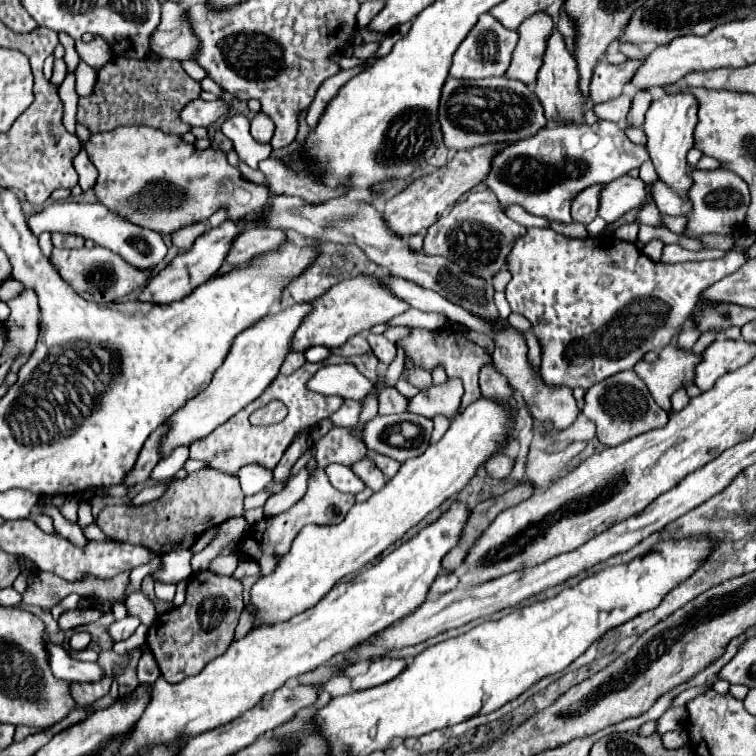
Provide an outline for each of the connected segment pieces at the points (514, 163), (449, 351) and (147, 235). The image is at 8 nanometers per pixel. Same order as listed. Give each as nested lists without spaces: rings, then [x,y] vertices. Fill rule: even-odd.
[[[612,121],[546,127],[534,137],[516,141],[496,155],[496,163],[492,163],[492,171],[484,183],[496,193],[502,211],[510,205],[520,205],[530,215],[568,225],[572,223],[572,217],[566,207],[580,191],[592,185],[606,185],[628,171],[638,169],[648,159],[646,145],[632,143],[622,127]]]
[[[410,327],[410,335],[396,341],[398,347],[404,349],[404,355],[408,355],[408,359],[424,369],[430,371],[438,365],[444,367],[448,377],[458,377],[464,383],[464,397],[460,403],[458,413],[462,413],[470,403],[474,403],[476,399],[480,399],[480,387],[478,387],[478,373],[484,365],[492,363],[492,357],[486,349],[482,349],[480,345],[472,343],[470,339],[466,339],[460,331],[452,331],[452,329],[420,329],[420,327]]]
[[[60,201],[60,203],[54,203],[54,205],[46,207],[44,213],[30,215],[28,217],[28,227],[32,229],[34,235],[40,235],[42,231],[50,231],[50,233],[58,231],[58,233],[74,233],[74,235],[92,239],[96,245],[118,253],[124,261],[128,261],[132,267],[138,267],[142,271],[150,269],[150,267],[156,267],[168,253],[168,247],[166,247],[160,233],[134,225],[126,217],[120,217],[120,215],[112,213],[102,203],[88,205],[88,203],[76,203],[76,201]]]

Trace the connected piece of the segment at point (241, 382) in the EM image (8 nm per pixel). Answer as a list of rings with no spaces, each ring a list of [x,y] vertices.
[[[302,301],[288,309],[282,309],[276,315],[266,315],[252,327],[244,329],[244,333],[240,333],[234,339],[232,351],[228,353],[224,365],[220,365],[214,371],[212,383],[200,395],[192,397],[180,411],[176,411],[172,419],[168,419],[170,431],[162,441],[162,453],[170,455],[174,447],[190,445],[192,441],[210,435],[216,427],[226,423],[232,415],[236,415],[240,409],[244,409],[248,403],[260,397],[262,391],[276,379],[286,355],[290,353],[290,341],[296,329],[300,327],[302,319],[310,311],[312,311],[312,305],[308,301]]]

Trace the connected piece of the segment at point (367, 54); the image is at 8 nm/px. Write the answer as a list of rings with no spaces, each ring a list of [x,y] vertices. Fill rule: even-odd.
[[[364,43],[361,46],[354,46],[353,57],[361,59],[373,58],[377,48],[378,43]]]

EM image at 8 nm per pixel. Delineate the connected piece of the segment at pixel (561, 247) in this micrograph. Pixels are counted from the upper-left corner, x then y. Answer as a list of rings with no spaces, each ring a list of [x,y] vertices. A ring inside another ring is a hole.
[[[528,229],[508,253],[506,269],[512,273],[512,279],[506,285],[506,299],[514,313],[524,315],[532,323],[532,331],[542,347],[540,373],[544,381],[576,389],[632,369],[648,351],[666,347],[682,331],[702,291],[738,271],[746,261],[746,247],[734,245],[722,259],[666,265],[654,263],[634,243],[616,237],[570,239],[552,229]]]

